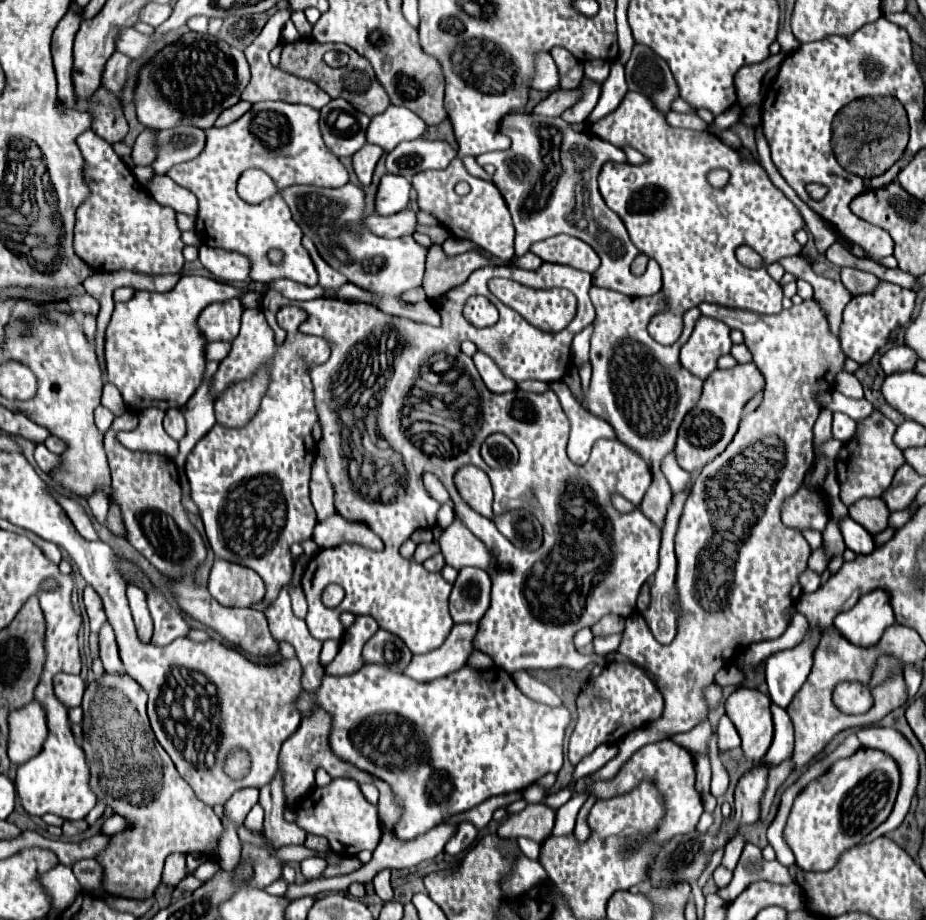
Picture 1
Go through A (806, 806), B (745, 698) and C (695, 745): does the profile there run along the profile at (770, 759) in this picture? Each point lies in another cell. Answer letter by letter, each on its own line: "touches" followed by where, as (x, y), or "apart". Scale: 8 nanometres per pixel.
A: apart
B: touches (773, 733)
C: apart

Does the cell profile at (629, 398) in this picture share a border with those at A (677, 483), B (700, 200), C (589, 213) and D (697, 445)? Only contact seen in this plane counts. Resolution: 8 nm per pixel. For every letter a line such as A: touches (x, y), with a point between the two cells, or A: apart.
A: touches (663, 460)
B: touches (665, 312)
C: touches (628, 294)
D: touches (686, 415)

